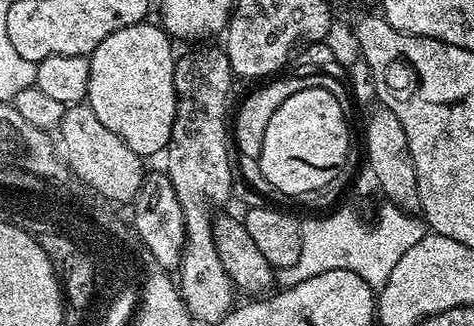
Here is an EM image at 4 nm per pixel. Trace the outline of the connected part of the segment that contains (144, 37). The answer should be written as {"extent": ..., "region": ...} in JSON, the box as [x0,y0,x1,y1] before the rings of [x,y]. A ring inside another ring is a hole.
{"extent":[86,23,177,159],"region":[[[144,23],[125,27],[121,31],[113,31],[113,35],[105,38],[95,50],[89,54],[89,91],[86,104],[91,110],[133,151],[144,159],[150,159],[154,153],[162,154],[171,141],[173,119],[175,118],[175,88],[173,87],[173,71],[177,60],[177,52],[171,44],[172,38],[158,24]]]}

